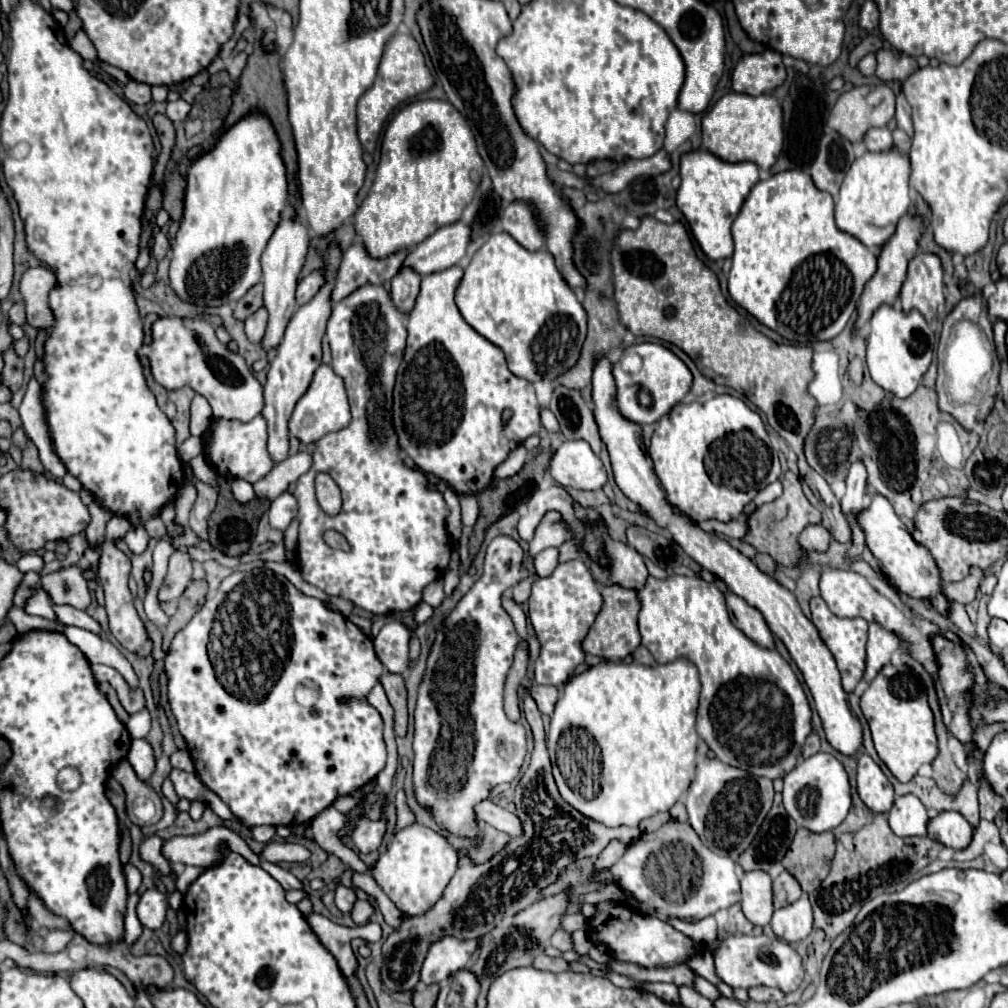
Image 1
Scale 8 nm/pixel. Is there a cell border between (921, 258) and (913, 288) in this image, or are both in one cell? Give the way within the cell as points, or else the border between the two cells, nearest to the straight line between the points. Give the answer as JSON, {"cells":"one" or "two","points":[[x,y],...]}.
{"cells":"one","points":[[912,270]]}

